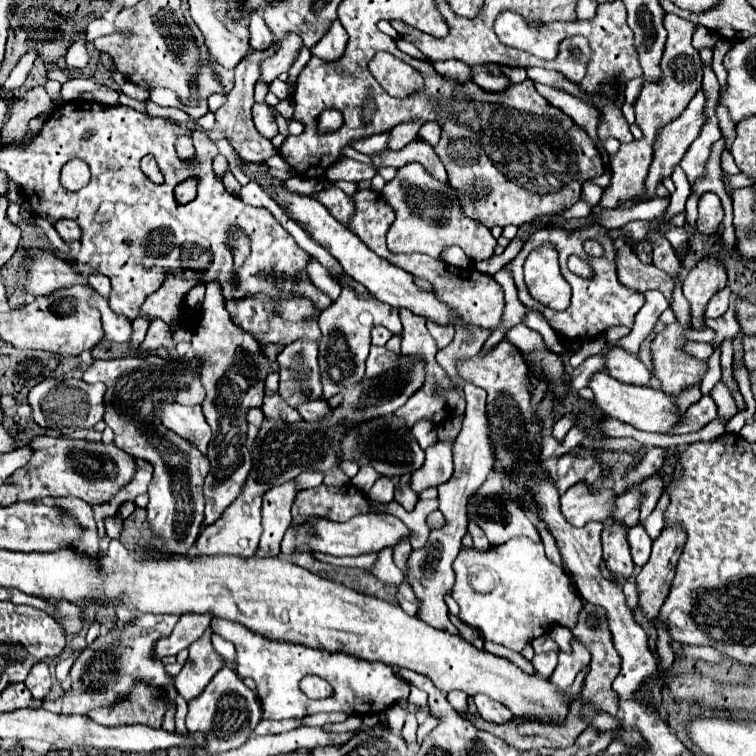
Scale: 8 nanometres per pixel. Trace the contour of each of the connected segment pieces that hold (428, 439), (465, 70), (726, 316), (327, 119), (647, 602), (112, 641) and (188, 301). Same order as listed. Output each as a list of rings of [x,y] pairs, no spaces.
[[[420,420],[414,428],[412,428],[412,434],[414,434],[414,438],[416,438],[416,442],[420,444],[420,448],[422,450],[426,450],[426,446],[434,446],[436,442],[438,442],[438,438],[436,438],[436,434],[432,432],[432,422],[430,420]]]
[[[444,60],[444,62],[432,62],[432,66],[436,68],[438,74],[448,76],[448,78],[456,78],[458,82],[466,82],[472,78],[470,74],[470,66],[460,62],[460,60]]]
[[[734,300],[730,302],[730,308],[720,318],[706,320],[704,324],[716,332],[716,338],[712,340],[714,350],[718,350],[724,340],[734,340],[740,334],[740,326],[736,324],[736,316],[734,316]]]
[[[334,110],[322,112],[318,118],[318,126],[320,126],[320,132],[336,132],[342,126],[342,114]]]
[[[664,528],[660,538],[654,540],[648,564],[634,578],[638,588],[638,602],[644,616],[652,622],[664,604],[670,584],[676,574],[676,562],[682,554],[686,534],[680,528]]]
[[[136,614],[134,620],[120,624],[118,628],[112,628],[106,636],[98,636],[90,646],[86,646],[80,656],[76,658],[72,670],[70,670],[70,688],[64,692],[62,696],[62,714],[88,714],[92,708],[100,708],[100,706],[112,706],[116,702],[120,702],[120,698],[124,698],[124,694],[128,694],[128,690],[132,690],[132,686],[136,686],[136,682],[144,682],[152,688],[162,688],[166,682],[172,682],[172,676],[166,674],[164,666],[160,660],[154,658],[154,646],[160,638],[170,636],[176,622],[178,622],[178,614]]]
[[[194,286],[192,290],[188,290],[188,294],[184,296],[184,304],[188,308],[200,308],[202,304],[202,298],[204,298],[204,286]]]

